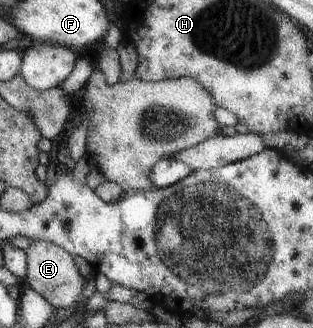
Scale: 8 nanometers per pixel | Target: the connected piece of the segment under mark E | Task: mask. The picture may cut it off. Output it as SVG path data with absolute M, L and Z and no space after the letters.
M32 240L24 252L26 253L26 272L22 279L22 286L42 295L55 310L80 303L83 277L79 275L79 269L73 263L70 253L54 243L43 240Z

